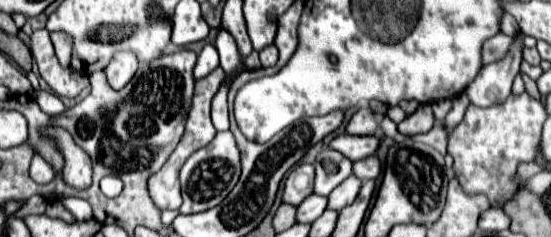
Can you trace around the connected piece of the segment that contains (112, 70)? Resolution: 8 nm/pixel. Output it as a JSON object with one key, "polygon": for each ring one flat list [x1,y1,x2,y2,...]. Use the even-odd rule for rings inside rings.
{"polygon":[[117,52,105,68,107,84,113,90,121,90,137,72,137,58,131,52]]}

